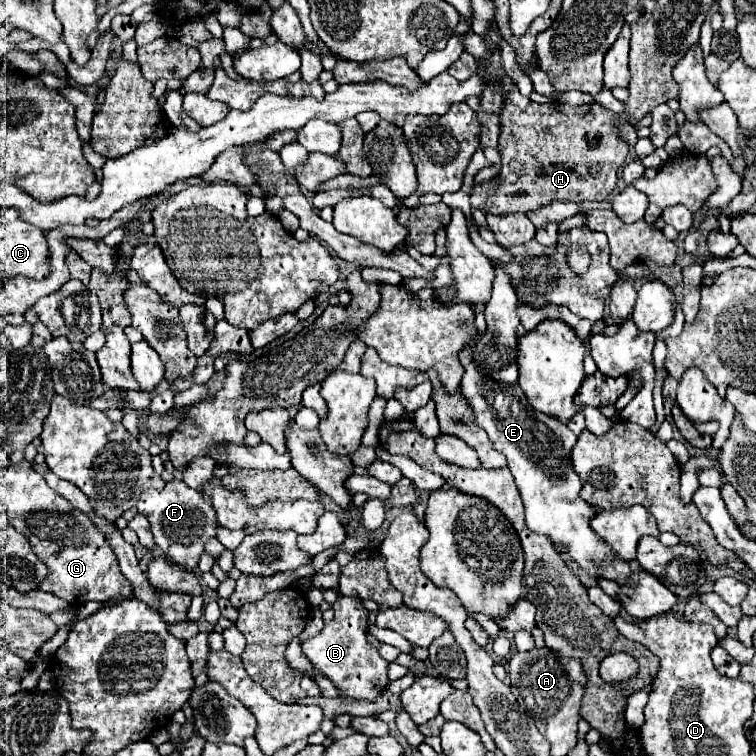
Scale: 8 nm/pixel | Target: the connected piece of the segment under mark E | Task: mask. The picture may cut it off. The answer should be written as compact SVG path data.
M477 338L469 342L457 356L461 360L461 366L465 368L461 390L465 400L473 406L477 424L485 428L489 434L495 450L501 450L507 456L509 470L515 478L515 484L521 492L523 504L525 504L525 516L529 530L537 534L549 536L553 542L565 544L567 554L591 576L601 578L597 574L597 564L601 558L611 554L611 546L603 542L589 526L593 512L591 506L585 504L579 498L581 480L575 474L569 454L573 444L577 442L577 436L559 420L549 418L541 412L531 410L527 406L527 398L523 390L517 384L505 384L497 380L485 380L481 370L477 368L473 360L473 348Z

